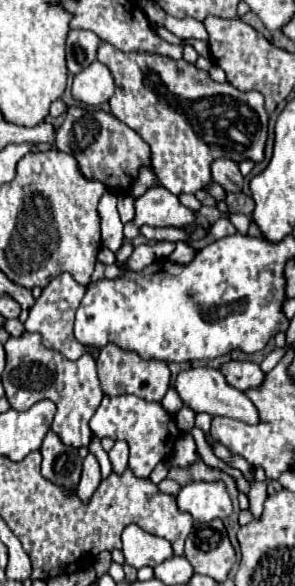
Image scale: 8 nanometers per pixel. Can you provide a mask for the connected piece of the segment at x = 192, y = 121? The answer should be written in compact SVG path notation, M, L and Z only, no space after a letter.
M101 43L97 61L109 67L115 77L115 93L109 99L111 113L141 135L151 147L151 165L157 173L159 183L171 193L195 193L205 189L211 181L211 161L227 157L235 163L243 159L261 161L267 141L267 111L261 93L243 93L231 83L215 83L207 71L197 69L187 61L175 61L159 53L125 53L115 49L111 43Z

